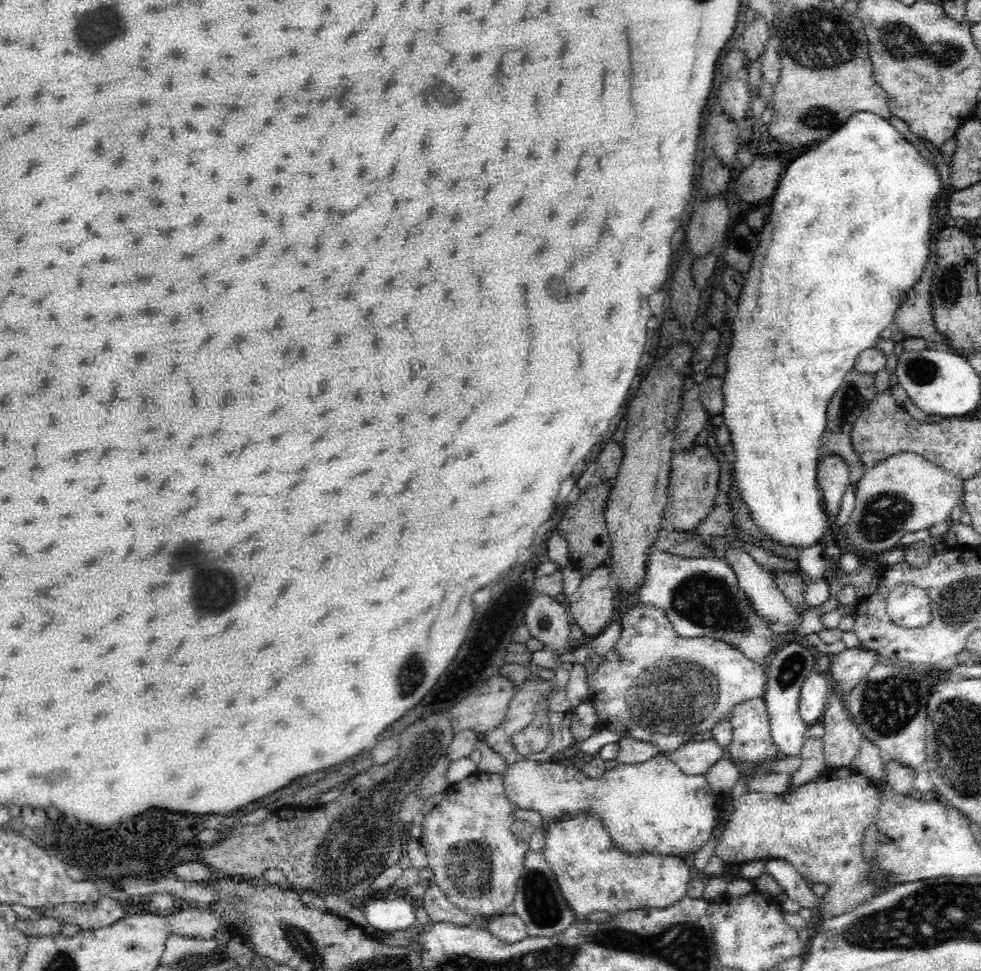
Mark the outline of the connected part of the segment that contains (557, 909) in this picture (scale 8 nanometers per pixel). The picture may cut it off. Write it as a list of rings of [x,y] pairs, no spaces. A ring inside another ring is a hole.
[[[528,850],[528,854],[524,856],[524,870],[522,870],[522,878],[518,880],[518,892],[512,904],[512,914],[520,916],[526,922],[528,936],[550,936],[552,938],[564,932],[574,922],[576,914],[572,912],[568,900],[562,896],[558,878],[552,872],[542,852]]]

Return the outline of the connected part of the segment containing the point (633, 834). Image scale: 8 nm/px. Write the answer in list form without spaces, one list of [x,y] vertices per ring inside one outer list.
[[[664,754],[644,764],[612,764],[612,770],[598,778],[580,774],[574,766],[522,760],[504,772],[504,788],[518,810],[540,812],[548,824],[584,814],[596,816],[616,848],[632,856],[648,852],[690,860],[722,824],[724,796],[714,794],[704,776],[682,774],[680,766]]]

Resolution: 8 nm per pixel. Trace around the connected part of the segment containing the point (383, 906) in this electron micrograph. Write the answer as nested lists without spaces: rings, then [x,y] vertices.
[[[380,896],[366,900],[364,914],[368,924],[380,932],[396,932],[396,930],[410,930],[416,924],[416,906],[418,900],[410,896],[402,896],[396,900],[382,900]]]

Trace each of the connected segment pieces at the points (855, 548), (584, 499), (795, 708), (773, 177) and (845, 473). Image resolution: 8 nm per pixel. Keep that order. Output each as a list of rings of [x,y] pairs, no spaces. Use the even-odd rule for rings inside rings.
[[[900,452],[866,470],[856,482],[856,508],[842,528],[842,540],[856,554],[878,556],[898,546],[900,538],[910,532],[930,532],[932,526],[952,518],[952,510],[962,506],[964,480],[932,464],[914,452]]]
[[[602,480],[600,484],[590,486],[582,496],[574,498],[572,504],[570,504],[570,508],[562,510],[558,532],[568,542],[570,562],[572,562],[574,568],[580,570],[582,578],[588,576],[592,570],[608,564],[608,558],[612,554],[610,530],[606,526],[606,508],[608,508],[608,498],[610,498],[612,486],[614,486],[612,480]]]
[[[790,642],[780,650],[776,650],[768,662],[768,670],[766,670],[768,682],[766,682],[766,694],[762,698],[766,700],[766,706],[768,706],[770,728],[772,728],[774,742],[780,750],[780,758],[800,758],[802,746],[806,744],[804,734],[810,726],[800,716],[798,700],[800,700],[800,690],[804,688],[804,682],[814,670],[818,670],[816,660],[818,660],[818,652],[814,648],[800,646],[798,642]]]
[[[754,158],[754,162],[740,172],[734,188],[744,202],[762,202],[776,194],[782,176],[782,164],[778,160]]]
[[[830,454],[818,464],[818,488],[824,498],[824,512],[828,512],[828,518],[836,518],[840,514],[848,484],[850,466],[838,454]]]

